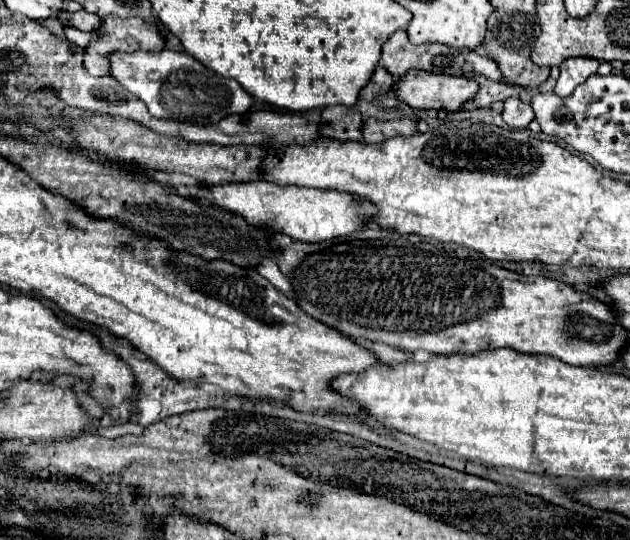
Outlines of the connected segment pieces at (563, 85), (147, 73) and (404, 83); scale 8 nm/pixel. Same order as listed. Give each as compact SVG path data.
M570 58L570 62L562 62L560 78L556 82L554 92L562 98L570 96L578 84L582 84L598 70L598 64L600 62L594 62L594 58Z
M158 50L158 52L112 52L110 76L116 78L128 92L140 98L154 118L170 118L176 122L216 124L228 114L244 114L252 106L252 96L234 80L220 78L196 58L186 52Z
M410 70L400 78L396 96L402 104L416 110L460 110L478 92L478 82L466 76L432 74L422 70Z

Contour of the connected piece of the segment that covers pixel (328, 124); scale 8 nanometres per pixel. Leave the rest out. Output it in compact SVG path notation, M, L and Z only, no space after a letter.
M330 106L322 112L322 124L320 124L322 136L340 140L340 142L364 142L362 136L362 118L358 108L344 108L344 106Z

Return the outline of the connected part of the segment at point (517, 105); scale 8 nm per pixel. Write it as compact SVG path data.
M510 98L504 102L502 118L510 128L526 128L534 120L534 112L530 104L520 102L518 98Z

